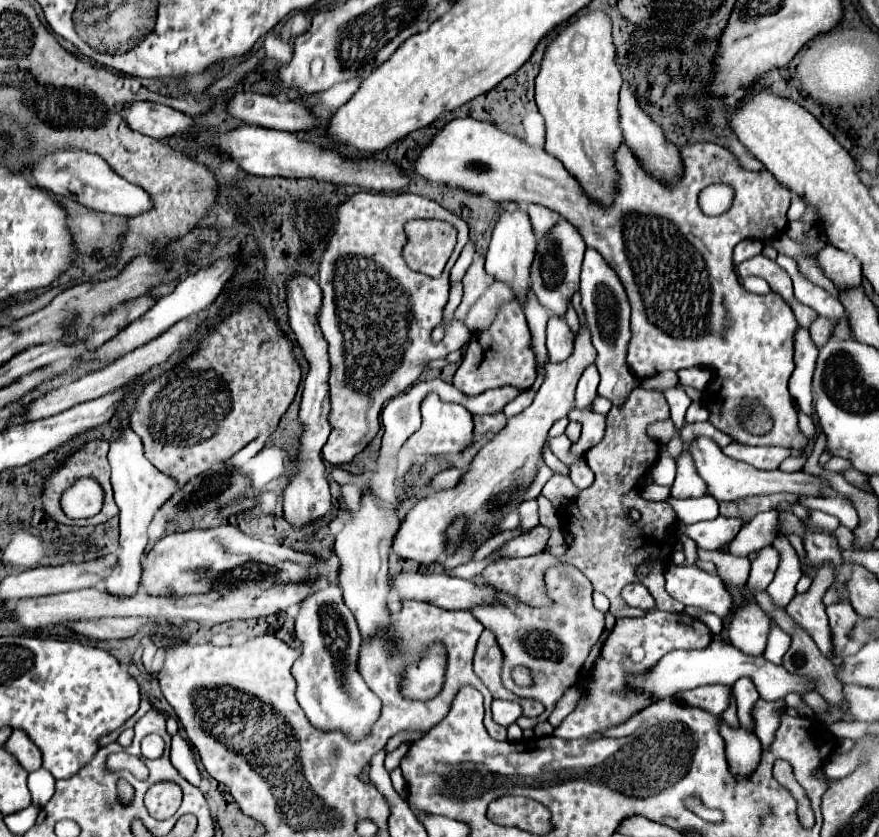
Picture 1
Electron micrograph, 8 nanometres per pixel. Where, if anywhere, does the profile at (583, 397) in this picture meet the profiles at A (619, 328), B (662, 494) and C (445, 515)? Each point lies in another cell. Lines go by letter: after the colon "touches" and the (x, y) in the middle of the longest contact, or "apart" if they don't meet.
A: touches (599, 377)
B: apart
C: touches (577, 383)

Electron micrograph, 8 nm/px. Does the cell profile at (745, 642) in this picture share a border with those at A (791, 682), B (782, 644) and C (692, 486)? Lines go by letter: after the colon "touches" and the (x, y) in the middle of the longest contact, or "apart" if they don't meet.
A: touches (742, 650)
B: touches (767, 637)
C: apart

